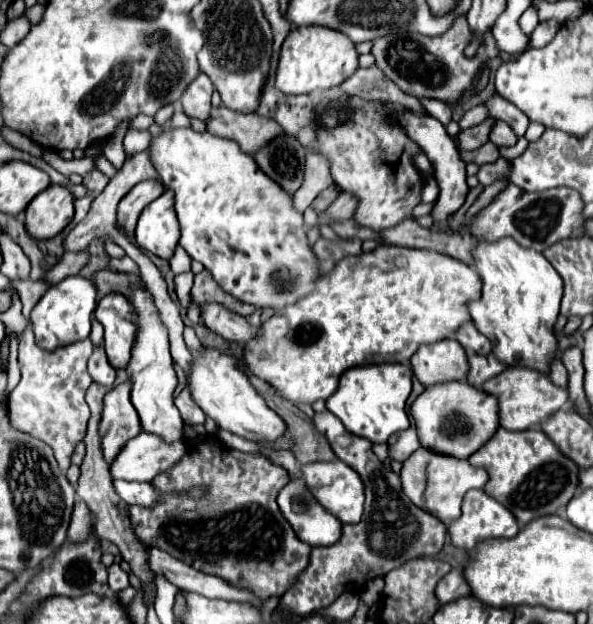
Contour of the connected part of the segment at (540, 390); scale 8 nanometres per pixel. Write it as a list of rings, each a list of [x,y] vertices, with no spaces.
[[[509,367],[493,379],[485,381],[483,391],[493,395],[499,403],[499,425],[509,431],[525,431],[529,427],[541,425],[545,417],[551,417],[557,409],[567,403],[567,391],[553,385],[549,377],[541,375],[529,367]]]

